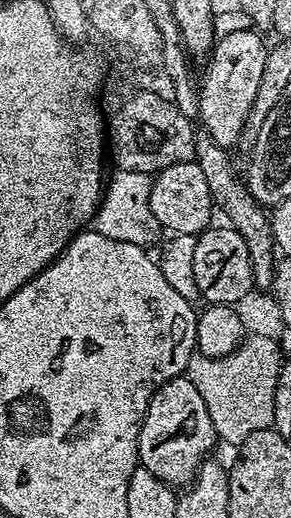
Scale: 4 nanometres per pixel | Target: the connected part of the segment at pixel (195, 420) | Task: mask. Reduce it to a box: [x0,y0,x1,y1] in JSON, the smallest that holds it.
[138,374,217,489]

